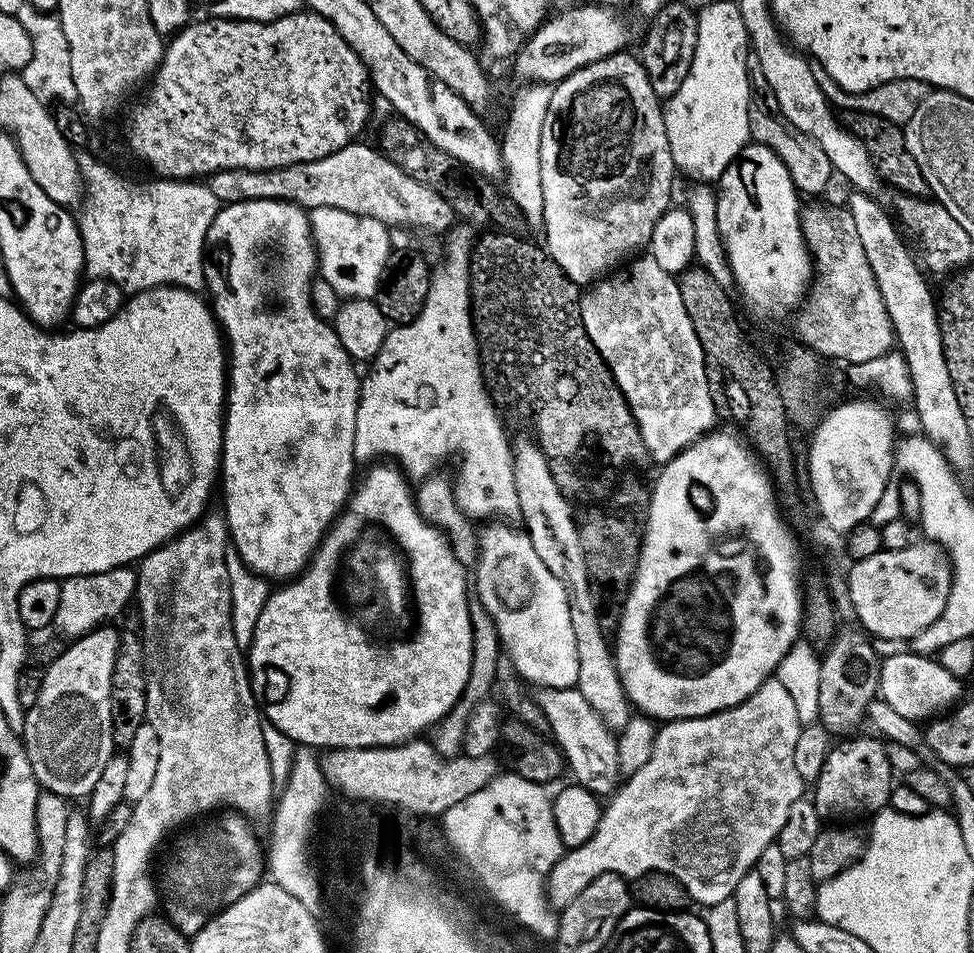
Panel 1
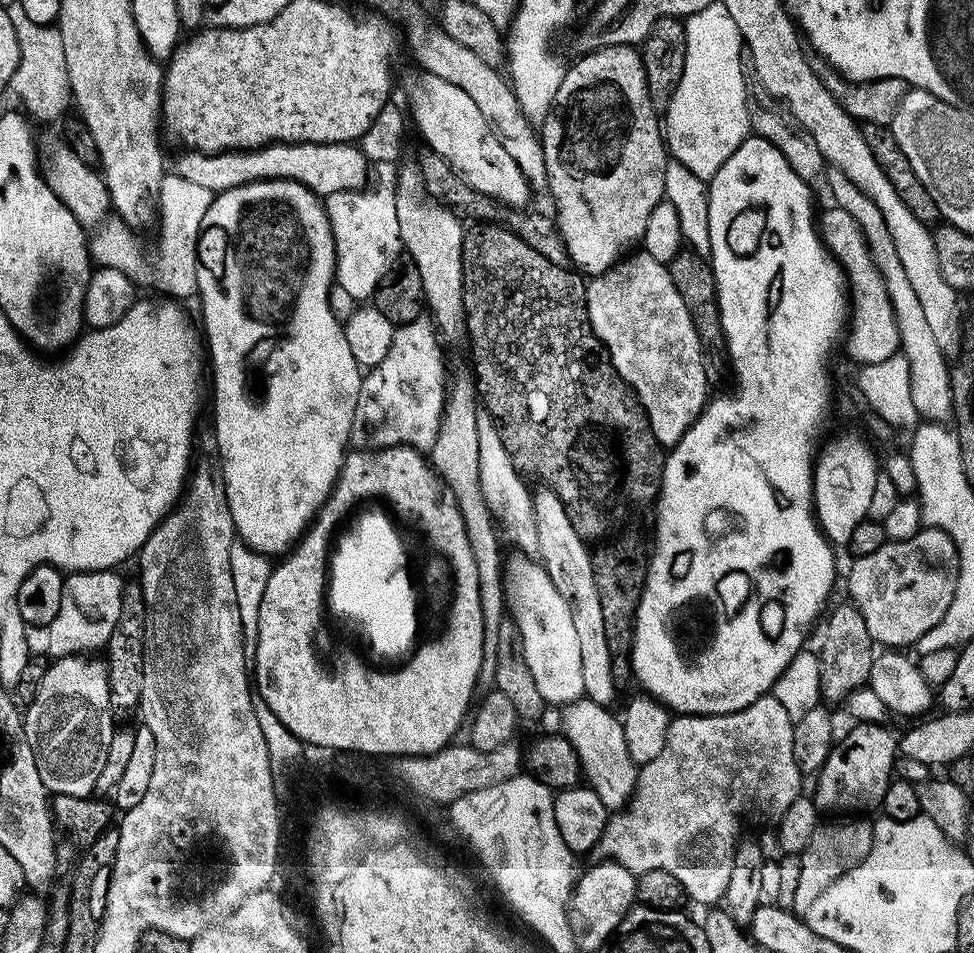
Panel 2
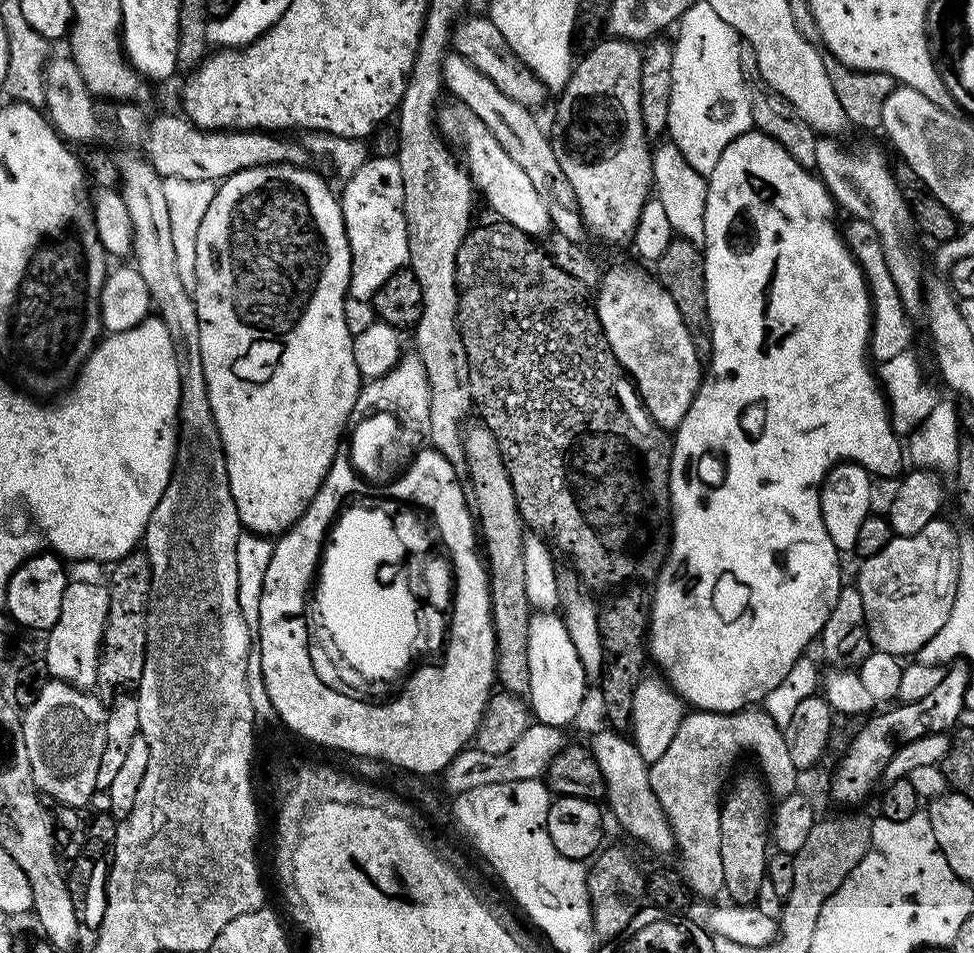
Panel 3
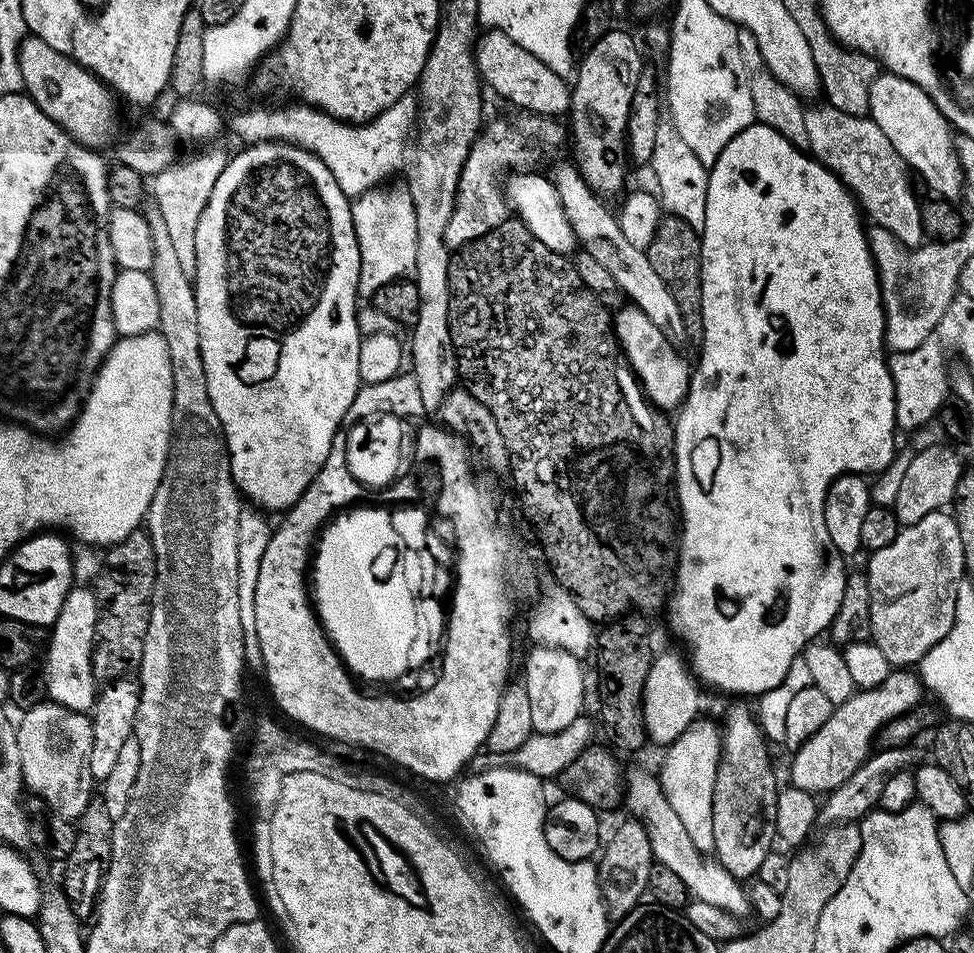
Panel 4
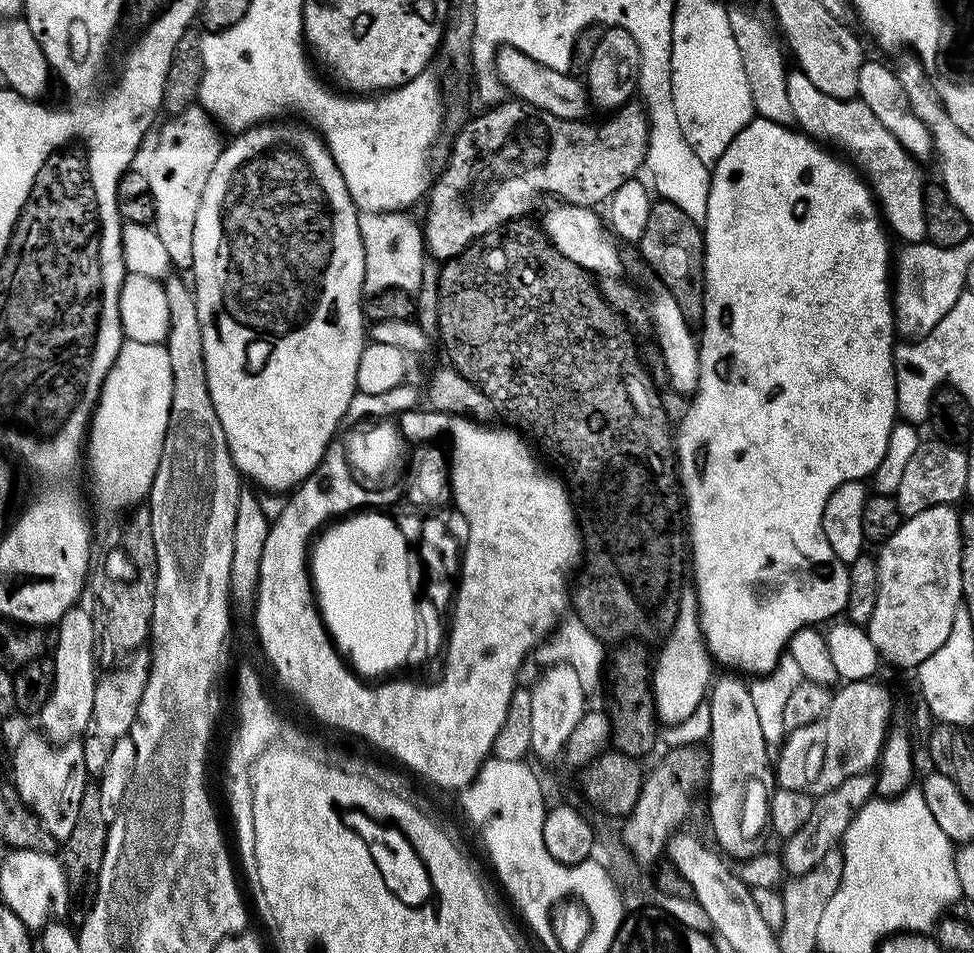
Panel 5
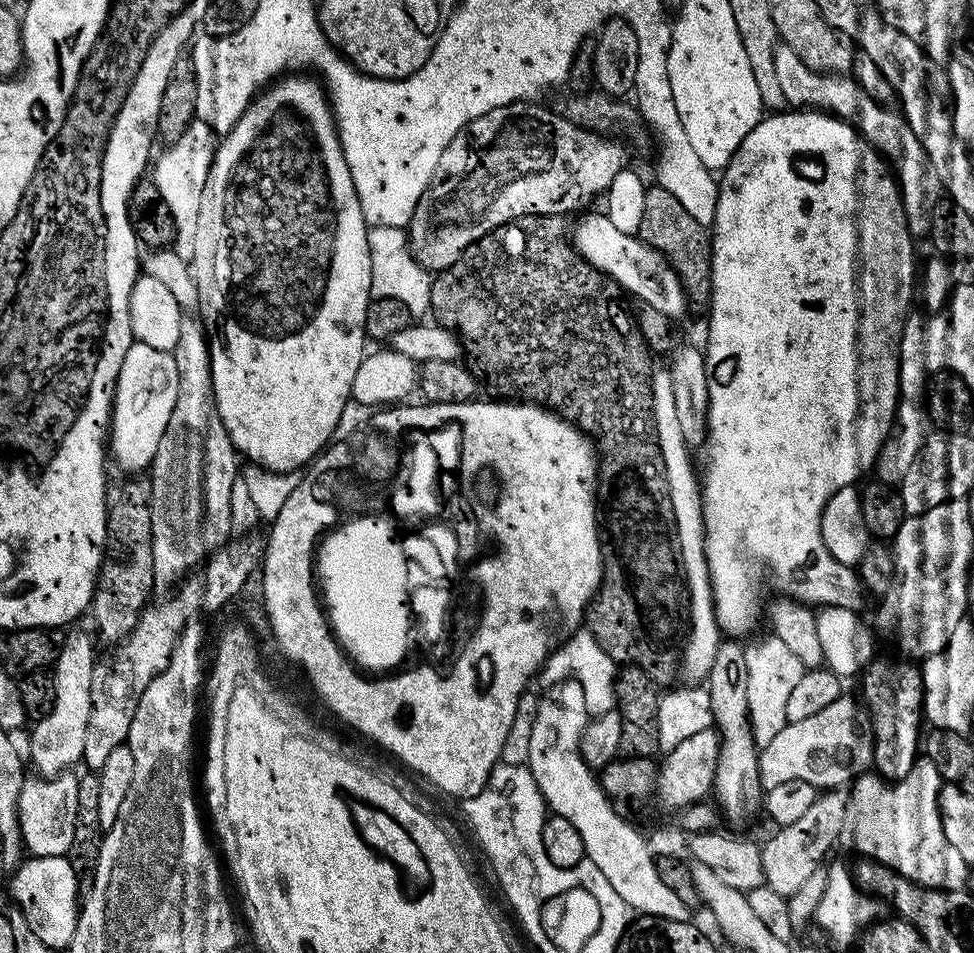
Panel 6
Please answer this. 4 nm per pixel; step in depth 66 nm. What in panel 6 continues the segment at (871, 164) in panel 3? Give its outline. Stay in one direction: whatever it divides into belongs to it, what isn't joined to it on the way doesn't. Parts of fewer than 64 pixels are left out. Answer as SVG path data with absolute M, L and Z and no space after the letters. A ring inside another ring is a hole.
M783 42L777 43L774 50L774 71L784 95L785 105L796 110L827 112L830 116L846 120L881 156L889 161L896 160L894 175L900 186L906 226L913 238L927 237L932 211L942 199L942 185L938 170L930 162L928 151L924 149L914 130L910 130L903 115L895 107L892 109L892 106L879 104L877 100L870 98L870 94L866 94L866 90L862 90L862 86L857 80L852 79L851 75L814 71Z

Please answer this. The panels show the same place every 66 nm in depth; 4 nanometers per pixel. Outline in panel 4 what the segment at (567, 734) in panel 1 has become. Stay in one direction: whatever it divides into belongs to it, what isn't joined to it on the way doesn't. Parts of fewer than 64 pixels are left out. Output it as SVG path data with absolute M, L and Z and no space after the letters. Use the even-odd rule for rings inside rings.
M629 767L622 804L625 809L628 807L627 815L639 820L647 830L653 861L667 866L673 874L678 874L678 878L686 882L689 897L720 907L737 918L749 915L750 905L745 885L734 879L714 858L700 852L694 842L690 842L690 834L686 834L686 826L682 826L678 814L674 814L674 806L670 806L655 771Z

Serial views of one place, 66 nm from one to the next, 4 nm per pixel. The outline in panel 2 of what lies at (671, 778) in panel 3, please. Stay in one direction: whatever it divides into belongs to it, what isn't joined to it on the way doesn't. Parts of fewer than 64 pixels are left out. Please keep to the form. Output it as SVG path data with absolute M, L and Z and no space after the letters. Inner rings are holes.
M772 694L759 696L755 702L742 710L719 716L702 716L699 714L677 715L671 721L668 733L666 734L665 745L662 747L662 752L658 754L658 758L654 758L653 761L639 769L636 777L636 791L633 792L626 810L617 811L606 824L604 833L601 834L598 843L599 855L610 860L616 860L622 866L626 866L626 870L637 874L658 870L659 868L666 870L670 874L674 874L674 878L678 878L678 882L682 882L689 901L696 903L697 900L700 904L712 904L708 906L719 905L726 894L726 886L730 886L730 870L734 866L734 854L736 853L738 843L736 835L740 832L740 816L748 816L753 812L756 816L779 818L790 806L790 802L794 802L802 795L802 788L800 788L802 774L798 770L798 762L794 762L793 723L794 721L790 718L790 714L786 714L785 708L782 707L782 702L778 702L775 695Z

